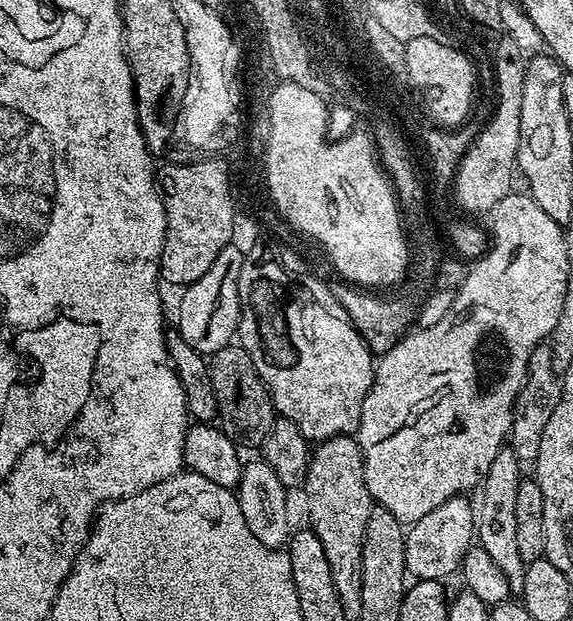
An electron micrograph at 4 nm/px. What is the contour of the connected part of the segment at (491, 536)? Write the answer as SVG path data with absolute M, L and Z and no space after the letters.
M505 446L494 456L494 461L487 470L480 485L482 499L476 504L476 538L483 550L489 553L494 564L501 569L510 584L512 594L518 596L522 590L525 579L527 563L522 560L522 554L518 549L517 520L515 519L515 501L518 500L518 488L522 481L520 475L522 463L509 446Z

